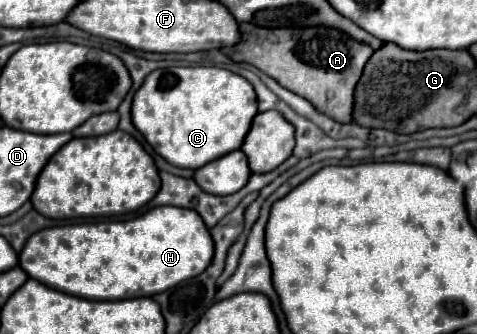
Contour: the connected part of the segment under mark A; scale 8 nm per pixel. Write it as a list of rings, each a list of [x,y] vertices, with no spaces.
[[[241,25],[243,41],[233,47],[233,61],[251,63],[269,77],[277,79],[285,89],[313,101],[317,109],[331,115],[335,121],[353,121],[353,93],[363,73],[365,63],[373,55],[369,45],[363,45],[339,29],[307,27],[307,29],[265,29],[257,25]]]

